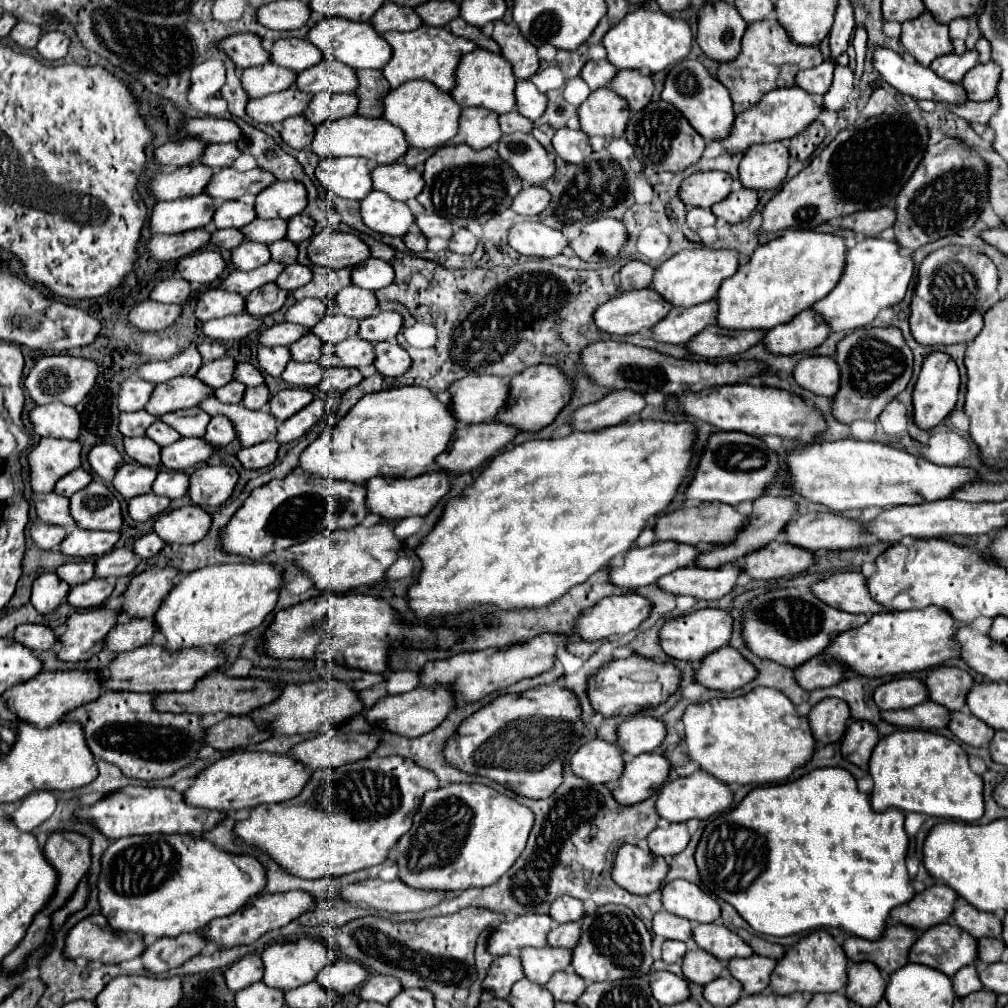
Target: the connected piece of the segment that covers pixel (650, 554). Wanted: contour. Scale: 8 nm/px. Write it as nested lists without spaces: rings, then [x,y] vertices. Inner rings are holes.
[[[656,542],[646,548],[632,548],[626,552],[622,566],[610,568],[608,580],[622,590],[636,590],[652,584],[654,578],[662,578],[676,568],[692,564],[698,554],[698,548],[676,542]]]

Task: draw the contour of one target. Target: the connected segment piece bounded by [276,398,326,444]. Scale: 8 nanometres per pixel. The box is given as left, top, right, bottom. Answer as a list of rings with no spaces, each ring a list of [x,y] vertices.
[[[320,398],[312,400],[308,406],[304,406],[300,412],[296,412],[294,416],[290,416],[288,420],[284,420],[278,426],[276,442],[278,444],[288,444],[288,442],[294,442],[294,440],[302,438],[324,416],[324,410],[326,410],[326,406]]]

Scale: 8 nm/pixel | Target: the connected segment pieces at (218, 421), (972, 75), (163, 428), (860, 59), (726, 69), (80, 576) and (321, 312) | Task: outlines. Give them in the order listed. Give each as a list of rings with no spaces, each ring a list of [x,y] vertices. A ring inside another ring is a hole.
[[[214,416],[204,434],[204,442],[208,442],[212,448],[222,448],[230,444],[234,438],[236,430],[232,430],[232,424],[226,422],[224,416]]]
[[[994,62],[976,64],[968,74],[964,74],[962,86],[966,96],[974,102],[986,102],[996,96],[996,86],[1000,78],[1000,68]]]
[[[156,420],[152,426],[148,426],[146,436],[150,440],[154,440],[158,446],[170,446],[172,442],[176,442],[180,438],[180,434],[176,434],[176,430],[172,430],[168,424]]]
[[[858,26],[856,28],[855,36],[853,39],[853,47],[856,53],[856,69],[855,69],[855,79],[859,80],[864,71],[864,62],[867,52],[867,31],[864,27]]]
[[[774,18],[760,20],[746,28],[746,34],[742,38],[742,52],[734,62],[720,64],[718,78],[720,82],[730,90],[730,98],[734,102],[734,112],[740,114],[754,106],[762,94],[776,90],[776,88],[788,88],[796,86],[796,74],[806,68],[814,68],[822,64],[822,52],[814,46],[792,46],[788,42],[788,34],[776,26]]]
[[[70,562],[70,564],[60,566],[56,570],[56,574],[60,580],[68,582],[70,586],[84,584],[94,578],[94,564],[92,562]]]
[[[304,298],[304,300],[296,302],[294,306],[290,306],[286,310],[284,320],[312,328],[326,314],[328,314],[328,306],[322,300],[318,300],[318,298]]]

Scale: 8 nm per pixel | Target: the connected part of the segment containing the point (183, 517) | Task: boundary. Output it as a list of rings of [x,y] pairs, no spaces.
[[[190,504],[160,514],[154,522],[154,532],[166,544],[194,544],[208,532],[208,522],[210,514],[206,514],[200,506]]]

